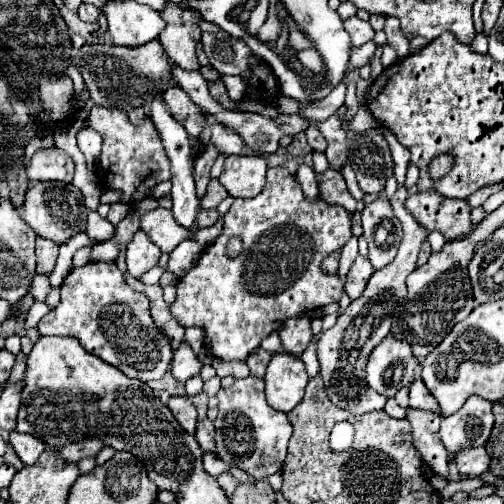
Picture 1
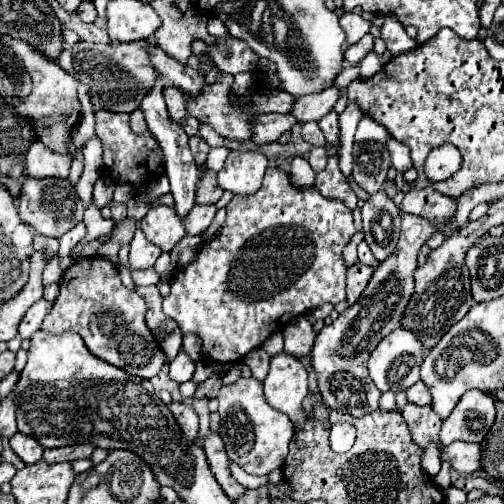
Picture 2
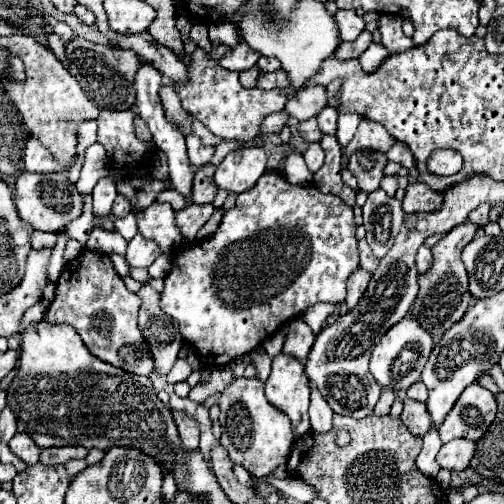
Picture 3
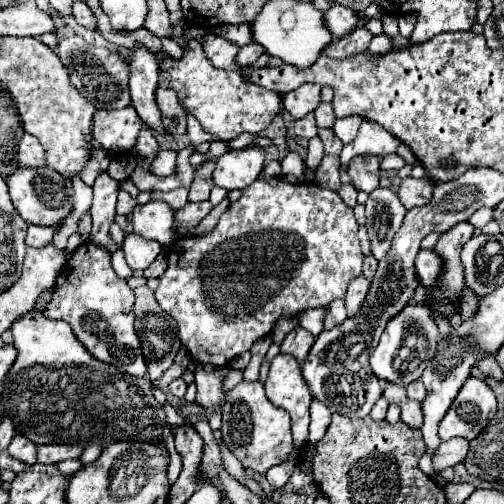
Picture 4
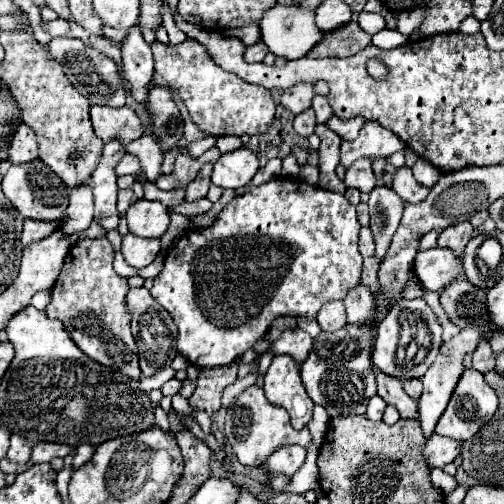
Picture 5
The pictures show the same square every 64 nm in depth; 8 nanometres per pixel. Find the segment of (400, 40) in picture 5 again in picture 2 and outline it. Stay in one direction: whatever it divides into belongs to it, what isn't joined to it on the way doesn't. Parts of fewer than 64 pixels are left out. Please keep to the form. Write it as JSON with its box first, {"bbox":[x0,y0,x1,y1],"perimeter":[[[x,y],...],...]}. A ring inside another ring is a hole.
{"bbox":[360,50,382,78],"perimeter":[[[372,50],[372,52],[368,52],[368,56],[364,56],[364,60],[360,62],[360,76],[362,76],[362,78],[370,78],[370,76],[374,76],[380,68],[382,68],[382,56]]]}

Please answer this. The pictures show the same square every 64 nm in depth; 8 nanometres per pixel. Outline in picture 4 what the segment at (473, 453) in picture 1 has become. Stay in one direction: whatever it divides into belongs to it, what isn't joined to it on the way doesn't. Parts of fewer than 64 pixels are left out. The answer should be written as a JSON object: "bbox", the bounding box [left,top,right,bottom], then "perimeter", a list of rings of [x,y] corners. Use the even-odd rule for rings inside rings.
{"bbox":[432,438,468,470],"perimeter":[[[452,438],[446,442],[440,442],[440,446],[432,454],[432,464],[436,470],[444,470],[448,466],[456,466],[464,460],[468,452],[468,440],[464,438]]]}

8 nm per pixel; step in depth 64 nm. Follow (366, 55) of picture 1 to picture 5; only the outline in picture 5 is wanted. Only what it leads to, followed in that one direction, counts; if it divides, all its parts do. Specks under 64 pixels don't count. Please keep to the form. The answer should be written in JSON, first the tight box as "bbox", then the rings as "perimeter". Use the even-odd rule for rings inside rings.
{"bbox":[308,22,370,58],"perimeter":[[[348,22],[336,32],[324,32],[324,40],[316,44],[316,50],[308,52],[312,58],[348,58],[370,44],[370,34],[366,34],[358,22]]]}

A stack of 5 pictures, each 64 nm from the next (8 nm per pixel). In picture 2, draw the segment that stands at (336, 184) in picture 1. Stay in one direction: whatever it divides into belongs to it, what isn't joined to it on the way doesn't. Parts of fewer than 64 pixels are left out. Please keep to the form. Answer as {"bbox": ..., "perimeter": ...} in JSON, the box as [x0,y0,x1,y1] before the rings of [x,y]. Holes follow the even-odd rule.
{"bbox":[316,144,356,210],"perimeter":[[[332,144],[324,146],[328,152],[328,164],[316,174],[316,190],[326,198],[342,200],[350,210],[356,208],[356,196],[348,196],[348,182],[338,168],[338,148]]]}

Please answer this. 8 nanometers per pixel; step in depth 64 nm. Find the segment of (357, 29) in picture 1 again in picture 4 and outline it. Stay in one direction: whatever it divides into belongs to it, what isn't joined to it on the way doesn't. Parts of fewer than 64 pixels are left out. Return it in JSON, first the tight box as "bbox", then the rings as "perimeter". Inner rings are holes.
{"bbox":[324,2,358,38],"perimeter":[[[334,2],[324,12],[324,24],[334,34],[334,38],[340,38],[358,26],[358,14],[352,12],[350,8],[344,8],[342,4]]]}

